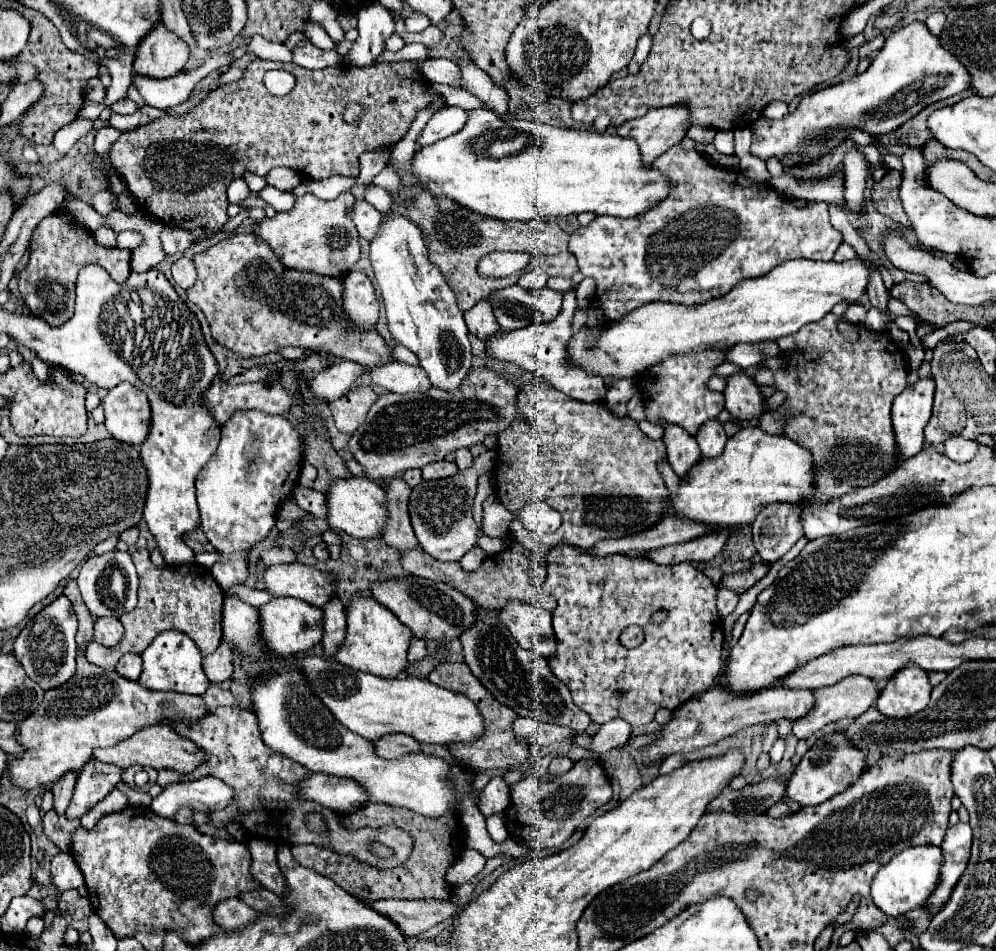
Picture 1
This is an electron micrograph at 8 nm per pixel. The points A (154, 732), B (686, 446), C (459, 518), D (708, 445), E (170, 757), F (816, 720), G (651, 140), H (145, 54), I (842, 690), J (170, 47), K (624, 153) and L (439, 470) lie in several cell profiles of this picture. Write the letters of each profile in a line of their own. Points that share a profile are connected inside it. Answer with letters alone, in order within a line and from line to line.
A E
B
C
D
F I
G
H J
K
L

